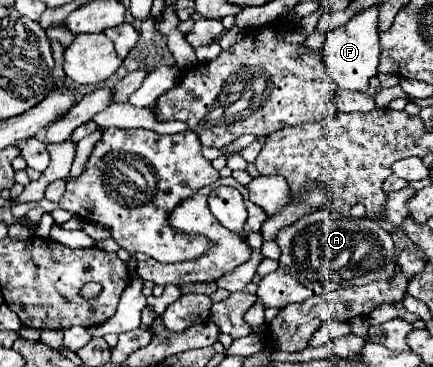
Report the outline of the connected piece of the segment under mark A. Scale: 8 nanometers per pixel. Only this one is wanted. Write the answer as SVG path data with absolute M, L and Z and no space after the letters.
M315 211L283 227L275 241L281 249L279 267L261 279L257 289L257 299L263 307L281 309L327 291L389 279L395 271L395 263L391 263L395 257L391 235L365 217L355 219L347 213Z

